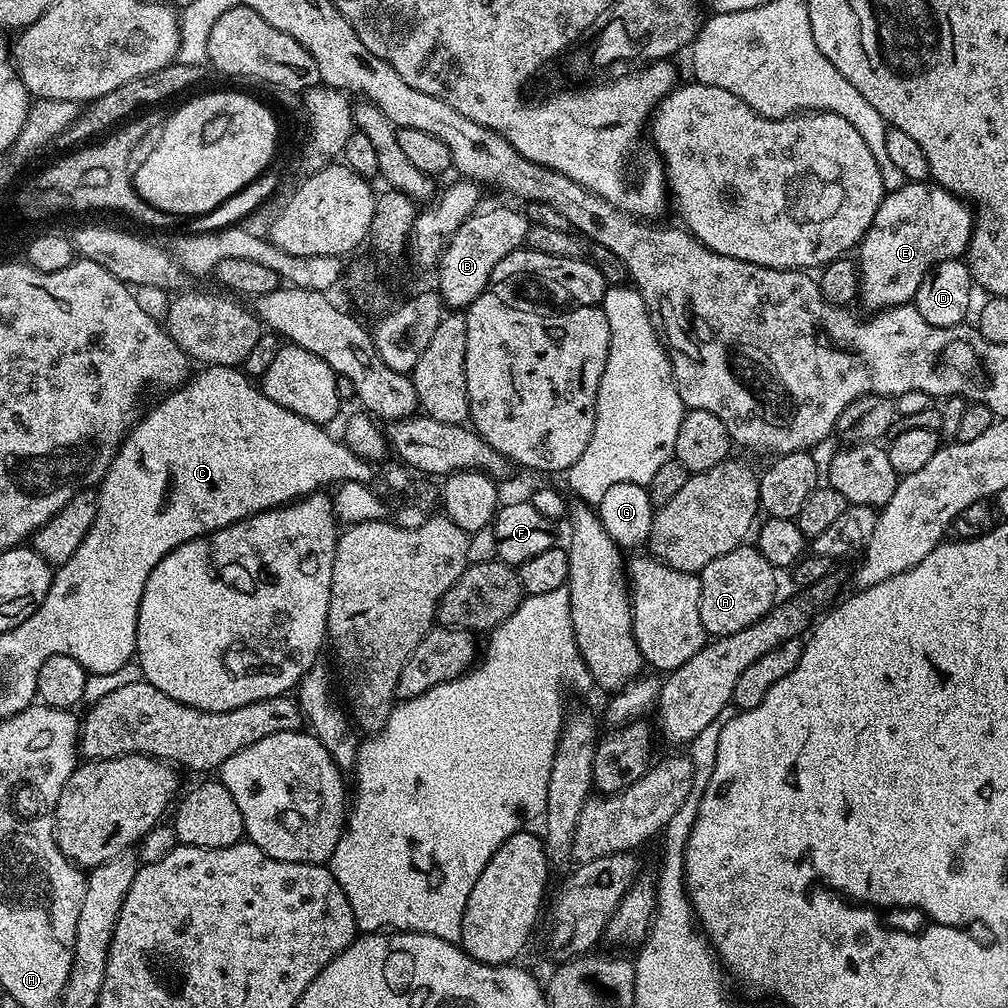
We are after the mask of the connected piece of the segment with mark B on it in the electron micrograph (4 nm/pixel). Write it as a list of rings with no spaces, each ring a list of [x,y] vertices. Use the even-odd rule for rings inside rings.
[[[492,208],[489,212],[480,211],[473,211],[472,215],[466,218],[466,222],[462,222],[462,226],[448,240],[448,245],[444,247],[444,253],[440,255],[438,261],[440,273],[436,276],[435,287],[440,293],[441,300],[452,310],[467,309],[468,305],[474,302],[474,298],[489,291],[494,266],[498,266],[498,262],[502,262],[502,258],[506,258],[510,250],[525,247],[528,238],[530,220],[527,220],[522,213],[515,212],[512,208]]]

